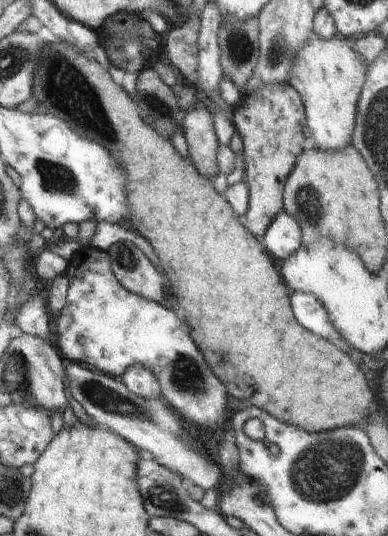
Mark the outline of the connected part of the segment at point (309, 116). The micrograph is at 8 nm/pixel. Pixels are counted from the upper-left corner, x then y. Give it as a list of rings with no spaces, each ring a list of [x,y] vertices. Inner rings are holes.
[[[311,34],[310,40],[293,60],[289,85],[299,94],[305,110],[305,125],[310,129],[307,146],[318,150],[338,150],[347,147],[353,139],[357,104],[364,86],[367,64],[362,54],[353,47],[354,39],[321,39]]]

